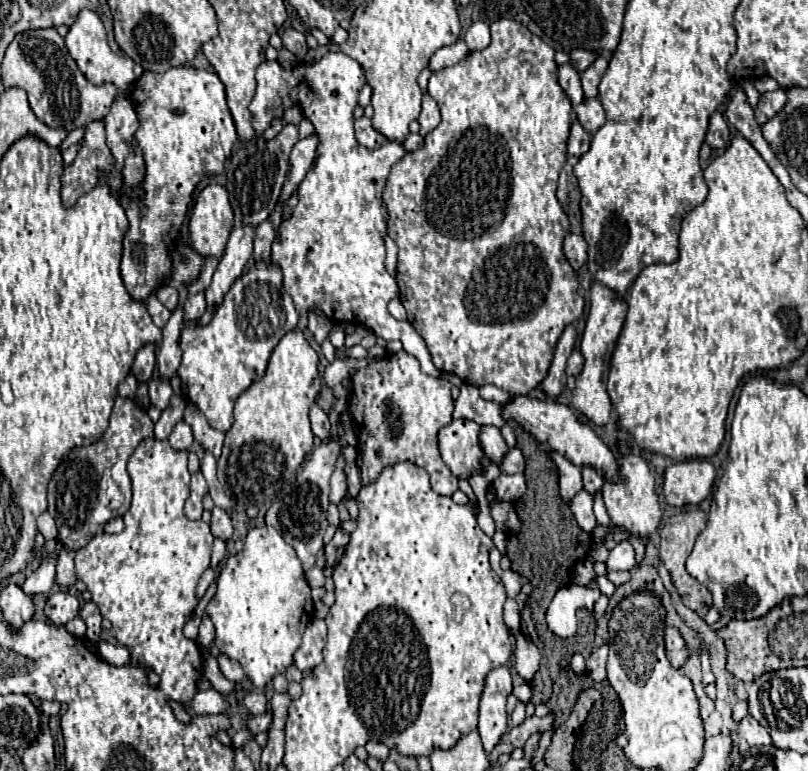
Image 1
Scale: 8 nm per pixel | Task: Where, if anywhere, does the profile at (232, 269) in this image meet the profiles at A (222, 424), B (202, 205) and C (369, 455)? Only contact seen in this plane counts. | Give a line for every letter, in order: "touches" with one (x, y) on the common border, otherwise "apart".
A: touches (233, 283)
B: touches (227, 241)
C: apart

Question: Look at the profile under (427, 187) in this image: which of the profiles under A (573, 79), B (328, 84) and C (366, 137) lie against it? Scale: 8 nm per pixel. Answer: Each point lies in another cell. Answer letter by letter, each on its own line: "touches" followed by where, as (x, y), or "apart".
A: touches (563, 89)
B: touches (384, 189)
C: apart

